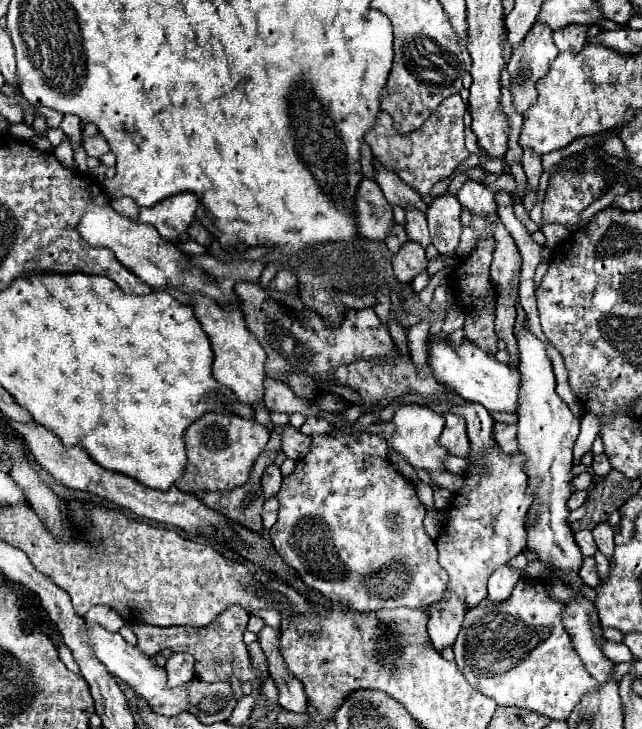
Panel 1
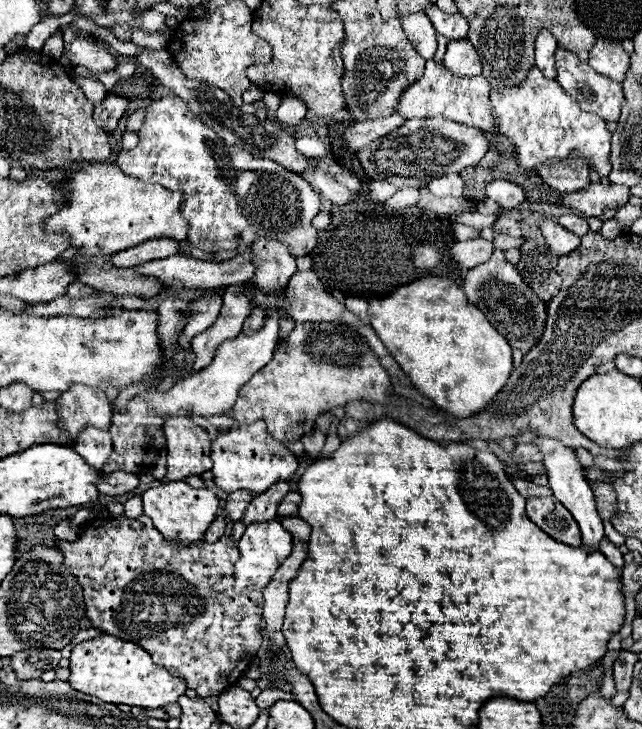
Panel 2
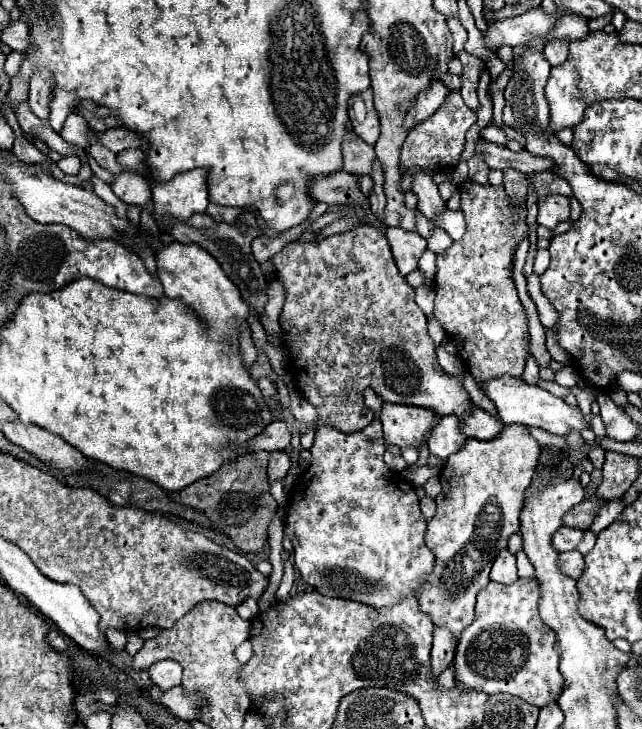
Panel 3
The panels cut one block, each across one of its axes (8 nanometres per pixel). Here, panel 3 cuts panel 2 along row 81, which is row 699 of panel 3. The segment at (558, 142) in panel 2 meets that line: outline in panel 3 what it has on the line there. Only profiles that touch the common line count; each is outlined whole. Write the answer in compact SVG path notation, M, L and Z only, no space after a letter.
M518 578L514 584L496 584L490 582L480 594L476 602L476 618L462 632L458 648L456 648L456 676L468 688L486 692L486 694L512 694L520 696L528 704L542 708L548 702L554 702L562 692L562 676L558 672L558 648L554 632L544 626L538 616L538 600L540 590L534 578Z

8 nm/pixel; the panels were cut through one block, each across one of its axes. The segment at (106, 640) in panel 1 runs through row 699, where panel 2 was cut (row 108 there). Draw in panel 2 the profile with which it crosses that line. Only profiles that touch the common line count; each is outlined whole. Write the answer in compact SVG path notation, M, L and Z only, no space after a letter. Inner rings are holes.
M168 96L162 100L154 100L146 106L146 118L138 132L138 146L128 152L118 154L118 166L124 174L130 174L144 182L162 184L168 190L184 192L182 216L188 220L188 242L198 248L208 248L210 252L220 250L236 250L238 246L248 246L258 236L268 236L270 240L284 240L288 244L292 256L306 256L314 250L318 242L318 230L312 228L312 218L320 212L320 196L314 188L304 182L298 174L282 168L280 164L264 158L256 158L250 152L228 146L216 132L200 122L196 114L188 110L188 106L178 96ZM244 172L256 174L254 182L248 190L240 190L238 180Z

